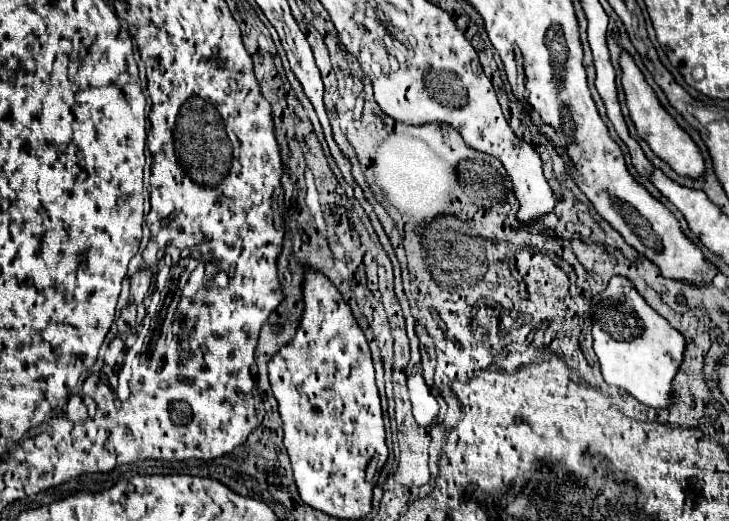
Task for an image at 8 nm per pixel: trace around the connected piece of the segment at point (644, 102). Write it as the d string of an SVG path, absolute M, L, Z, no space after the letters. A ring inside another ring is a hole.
M622 51L620 55L620 71L622 71L622 89L624 89L624 97L626 97L626 105L630 111L630 119L636 125L638 135L650 145L650 149L662 159L666 161L678 175L686 175L686 177L700 177L704 173L704 159L696 147L696 143L690 139L690 135L674 121L672 115L668 115L668 111L660 105L656 93L650 89L650 85L644 81L642 71L636 67L634 59L630 57L628 51Z

